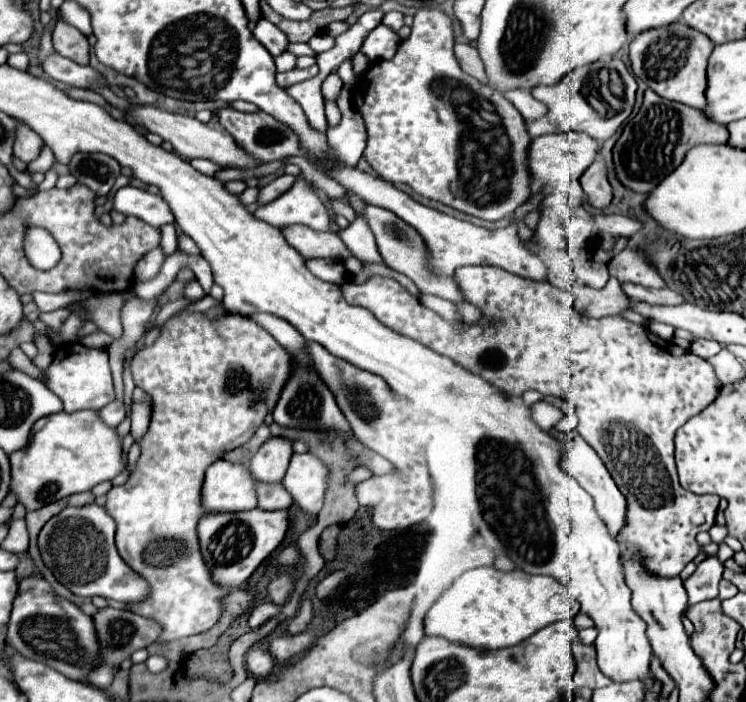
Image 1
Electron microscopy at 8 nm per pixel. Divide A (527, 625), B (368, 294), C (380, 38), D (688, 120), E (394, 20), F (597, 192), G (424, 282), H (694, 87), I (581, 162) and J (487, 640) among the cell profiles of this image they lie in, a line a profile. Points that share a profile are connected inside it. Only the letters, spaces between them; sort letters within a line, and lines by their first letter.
A J
B
C
D
E
F
G
H
I

